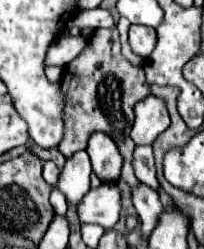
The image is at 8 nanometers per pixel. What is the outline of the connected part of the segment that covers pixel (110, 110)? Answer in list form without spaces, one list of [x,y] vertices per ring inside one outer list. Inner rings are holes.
[[[98,29],[92,33],[88,39],[84,51],[70,61],[64,67],[62,75],[62,91],[66,97],[64,103],[64,137],[58,145],[60,153],[64,157],[70,157],[78,149],[86,149],[88,137],[94,131],[104,131],[108,133],[116,145],[120,147],[120,153],[124,157],[124,167],[122,167],[122,179],[134,187],[138,185],[138,179],[132,171],[130,159],[134,151],[134,141],[130,139],[130,129],[134,123],[134,105],[150,95],[144,69],[134,67],[122,53],[120,53],[120,37],[116,29]]]

